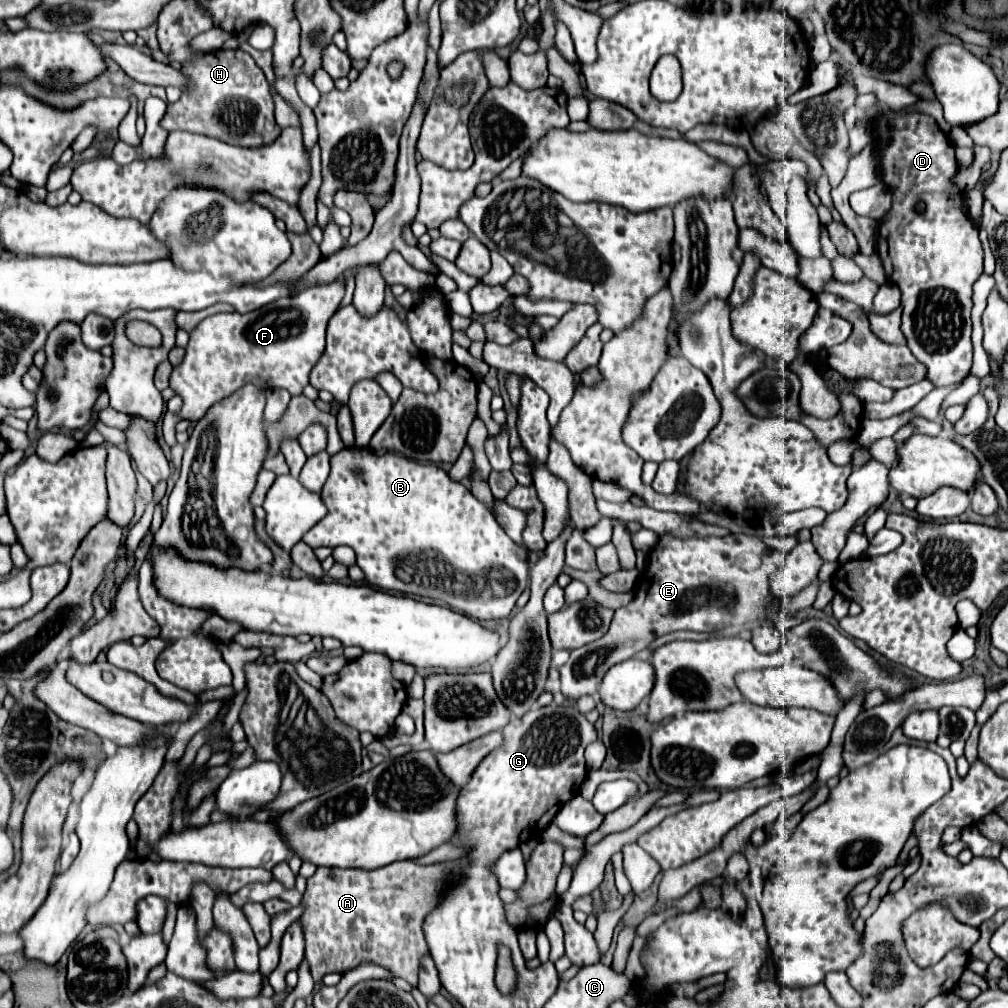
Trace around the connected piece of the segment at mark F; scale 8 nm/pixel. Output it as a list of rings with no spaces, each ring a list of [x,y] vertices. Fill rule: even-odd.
[[[352,267],[324,287],[310,287],[296,297],[282,297],[280,301],[272,301],[272,305],[264,305],[246,315],[230,312],[206,317],[190,333],[186,357],[174,367],[170,377],[170,387],[184,399],[184,407],[180,413],[164,415],[166,445],[176,445],[174,427],[178,421],[198,421],[212,403],[222,401],[246,383],[252,383],[258,389],[282,387],[290,395],[302,395],[312,367],[324,353],[326,325],[344,299],[346,279],[358,271],[360,267]]]

